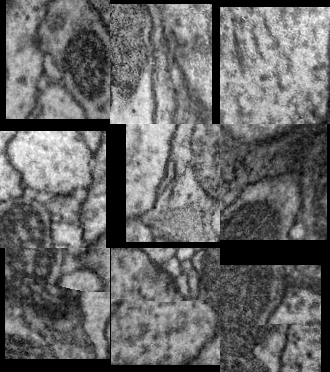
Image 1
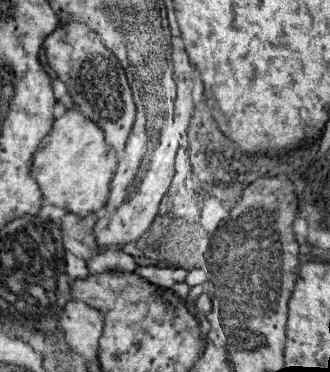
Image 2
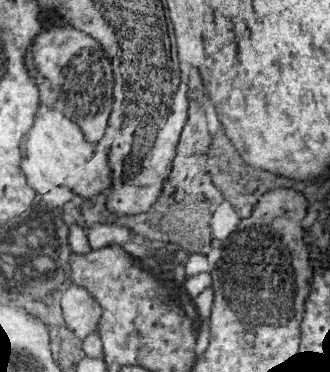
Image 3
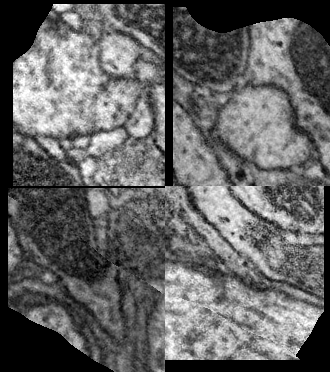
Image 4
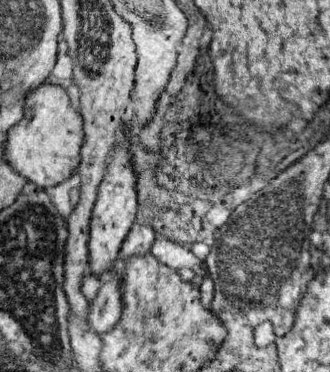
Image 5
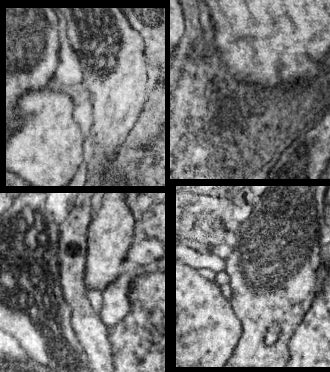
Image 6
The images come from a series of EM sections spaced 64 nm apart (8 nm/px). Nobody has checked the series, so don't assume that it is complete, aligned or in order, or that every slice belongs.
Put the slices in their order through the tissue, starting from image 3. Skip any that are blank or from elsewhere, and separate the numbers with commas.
3, 2, 1, 4, 5, 6

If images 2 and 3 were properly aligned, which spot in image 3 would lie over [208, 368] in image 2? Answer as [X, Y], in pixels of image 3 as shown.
[213, 360]

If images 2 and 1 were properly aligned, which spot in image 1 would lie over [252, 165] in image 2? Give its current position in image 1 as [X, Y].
[248, 170]

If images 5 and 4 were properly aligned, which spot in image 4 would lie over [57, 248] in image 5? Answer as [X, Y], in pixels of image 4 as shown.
[184, 65]

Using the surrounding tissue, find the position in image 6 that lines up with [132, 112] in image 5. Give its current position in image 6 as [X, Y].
[142, 122]

